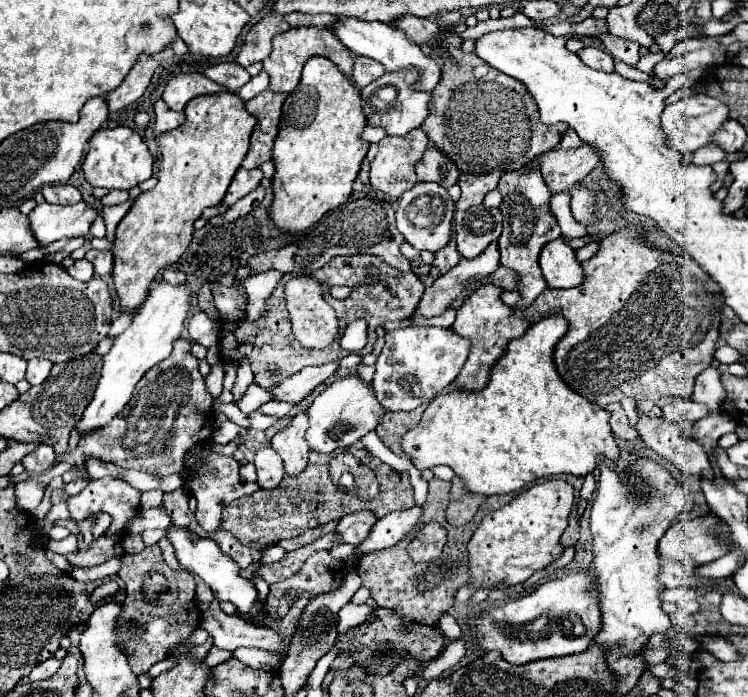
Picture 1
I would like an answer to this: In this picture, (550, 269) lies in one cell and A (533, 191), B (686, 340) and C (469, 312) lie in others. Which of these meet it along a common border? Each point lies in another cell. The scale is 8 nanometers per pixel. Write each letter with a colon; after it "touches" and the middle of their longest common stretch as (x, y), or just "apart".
A: touches (539, 257)
B: touches (571, 287)
C: apart

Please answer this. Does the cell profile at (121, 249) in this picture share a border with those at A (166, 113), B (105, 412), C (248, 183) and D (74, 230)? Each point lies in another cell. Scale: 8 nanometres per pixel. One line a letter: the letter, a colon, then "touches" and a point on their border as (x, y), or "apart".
A: touches (175, 127)
B: touches (145, 299)
C: touches (230, 184)
D: apart

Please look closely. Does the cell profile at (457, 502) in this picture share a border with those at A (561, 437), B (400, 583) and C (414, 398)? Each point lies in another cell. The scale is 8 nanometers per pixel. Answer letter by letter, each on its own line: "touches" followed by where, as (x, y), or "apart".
A: touches (465, 490)
B: touches (445, 509)
C: apart

